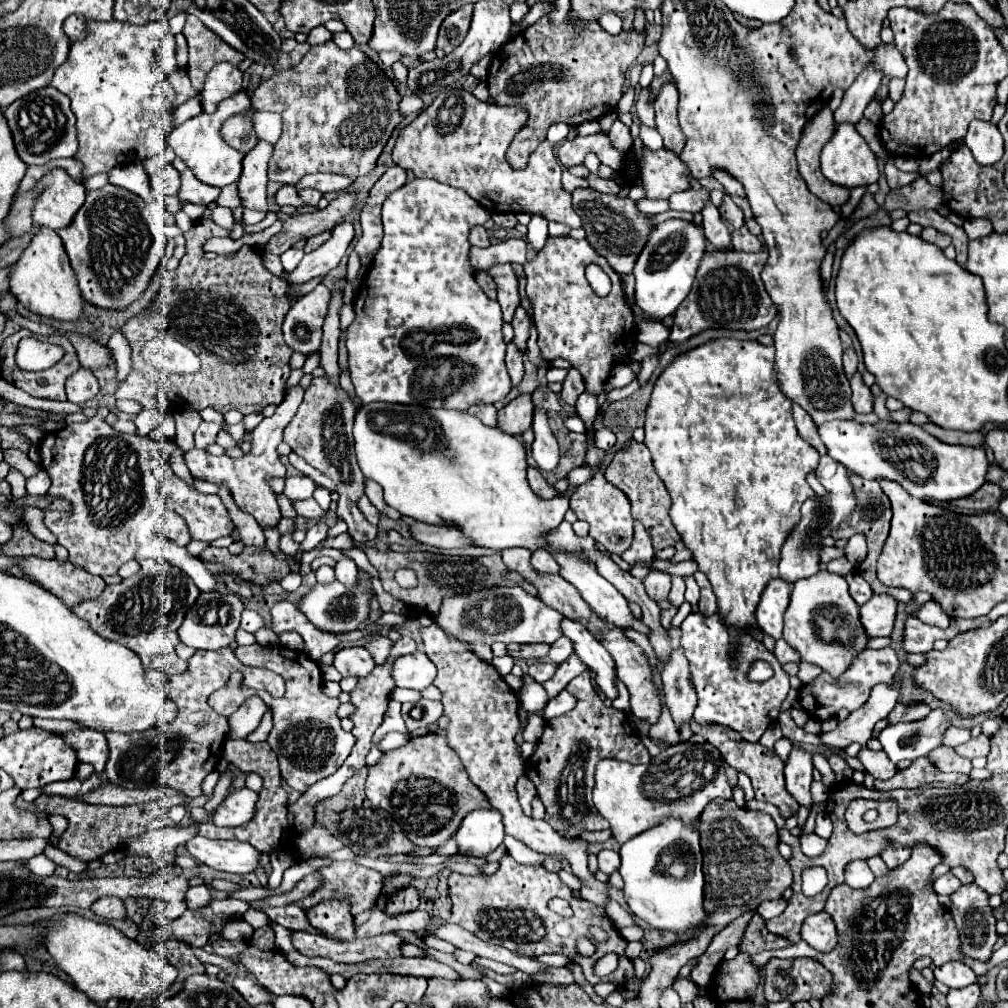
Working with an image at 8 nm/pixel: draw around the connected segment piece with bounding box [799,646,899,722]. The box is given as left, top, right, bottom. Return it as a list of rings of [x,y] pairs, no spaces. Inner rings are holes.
[[[889,646],[883,650],[863,650],[861,656],[855,656],[855,660],[851,662],[851,668],[847,668],[847,672],[843,672],[843,676],[839,676],[839,680],[835,680],[833,676],[827,676],[827,672],[823,672],[813,682],[803,684],[799,690],[799,702],[811,718],[817,718],[821,722],[833,718],[843,708],[853,712],[867,702],[869,692],[875,684],[881,684],[881,682],[891,684],[897,668],[899,668],[897,654]]]

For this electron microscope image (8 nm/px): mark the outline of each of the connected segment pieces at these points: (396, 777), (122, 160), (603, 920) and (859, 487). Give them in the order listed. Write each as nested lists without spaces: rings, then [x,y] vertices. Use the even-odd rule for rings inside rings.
[[[427,734],[419,738],[411,738],[405,746],[397,750],[385,752],[375,766],[369,768],[369,776],[365,782],[365,794],[373,806],[387,810],[397,824],[407,832],[409,840],[417,846],[443,846],[451,834],[459,828],[461,820],[477,808],[491,808],[483,792],[469,780],[459,756],[447,746],[443,734]]]
[[[87,20],[85,40],[71,40],[71,52],[67,60],[55,70],[51,86],[71,98],[71,110],[77,118],[77,140],[79,150],[73,156],[83,164],[83,178],[91,178],[99,172],[109,172],[119,164],[133,164],[137,160],[159,154],[157,146],[165,144],[167,134],[173,130],[175,114],[175,90],[171,88],[167,76],[157,64],[149,64],[153,50],[167,36],[169,22],[157,20],[143,26],[129,22],[97,22]]]
[[[505,854],[499,860],[499,870],[491,876],[463,876],[453,872],[449,876],[449,898],[453,900],[453,914],[443,924],[457,924],[467,932],[475,934],[477,938],[505,946],[521,956],[541,956],[541,954],[565,954],[575,956],[575,940],[579,936],[589,936],[591,926],[599,926],[607,932],[607,942],[597,942],[595,956],[587,960],[577,960],[585,972],[585,978],[591,984],[599,982],[615,982],[617,986],[641,982],[633,974],[633,962],[623,956],[627,942],[619,936],[611,920],[605,916],[605,910],[587,902],[571,898],[571,888],[561,882],[561,878],[553,872],[547,872],[541,864],[519,864],[515,858]],[[551,898],[565,898],[571,902],[573,916],[563,918],[557,912],[551,912],[547,902]],[[605,954],[617,954],[619,966],[609,976],[601,978],[595,974],[595,960],[603,958]]]
[[[851,474],[851,486],[855,488],[855,498],[857,498],[855,512],[851,512],[851,516],[849,516],[843,524],[839,524],[839,528],[835,528],[835,532],[831,532],[831,538],[833,538],[833,540],[839,540],[839,538],[849,540],[849,538],[855,536],[855,534],[863,534],[863,536],[867,538],[867,558],[863,560],[863,564],[861,564],[861,568],[859,568],[861,576],[865,574],[863,578],[871,584],[871,588],[873,588],[875,594],[889,594],[889,596],[893,596],[897,602],[905,602],[905,604],[907,604],[907,602],[911,600],[911,596],[913,596],[909,590],[889,588],[889,586],[881,584],[879,578],[877,578],[877,574],[875,574],[875,562],[877,562],[877,558],[879,558],[879,554],[881,554],[881,548],[883,548],[883,544],[885,544],[885,540],[887,540],[887,534],[889,534],[889,522],[891,522],[891,504],[889,504],[889,498],[885,496],[885,492],[879,488],[877,482],[865,480],[865,478],[855,476],[855,474]]]

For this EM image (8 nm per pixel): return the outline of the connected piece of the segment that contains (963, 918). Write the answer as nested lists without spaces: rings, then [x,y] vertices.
[[[963,884],[951,894],[951,902],[951,914],[961,938],[961,952],[967,958],[987,962],[997,940],[987,892],[977,888],[977,884]]]

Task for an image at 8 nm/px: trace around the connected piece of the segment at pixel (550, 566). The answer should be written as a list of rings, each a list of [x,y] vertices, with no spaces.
[[[539,550],[531,556],[531,564],[537,572],[541,574],[557,574],[559,572],[559,566],[557,562],[553,560],[553,556],[547,552],[547,550]]]

